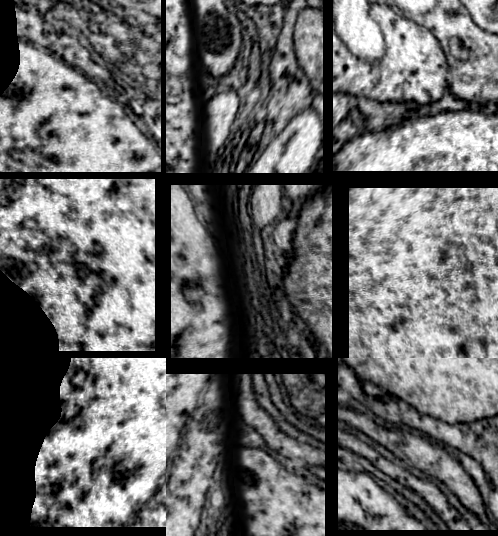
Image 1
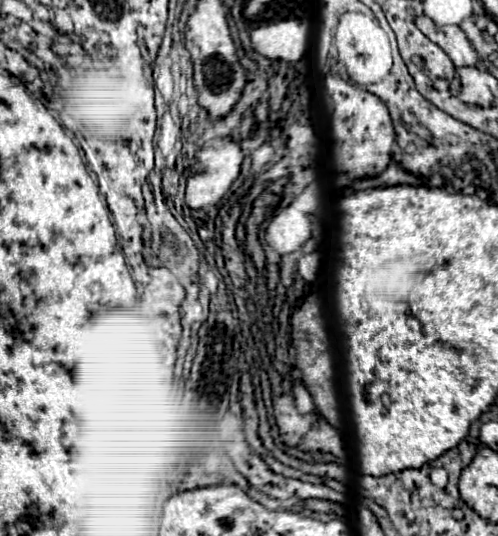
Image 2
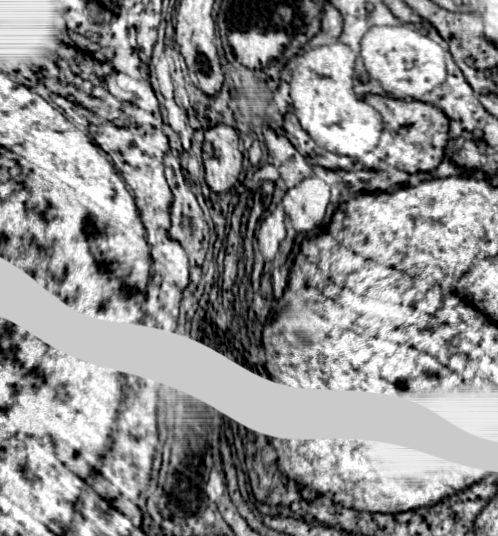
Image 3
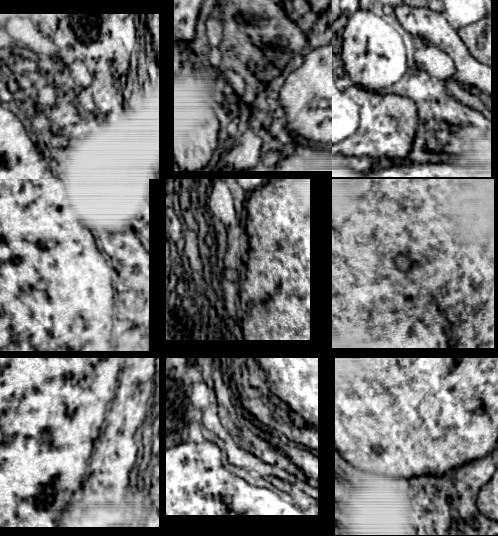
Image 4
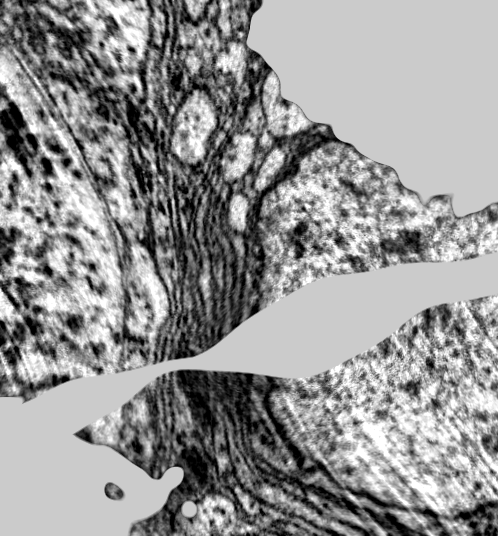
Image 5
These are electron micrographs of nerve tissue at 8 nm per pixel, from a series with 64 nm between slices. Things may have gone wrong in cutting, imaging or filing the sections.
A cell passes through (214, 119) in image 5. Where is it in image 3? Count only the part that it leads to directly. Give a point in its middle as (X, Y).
(222, 152)

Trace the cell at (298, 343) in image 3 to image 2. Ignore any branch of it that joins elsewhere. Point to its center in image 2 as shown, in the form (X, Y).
(374, 328)

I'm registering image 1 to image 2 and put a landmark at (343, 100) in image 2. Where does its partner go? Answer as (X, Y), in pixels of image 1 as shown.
(398, 31)

